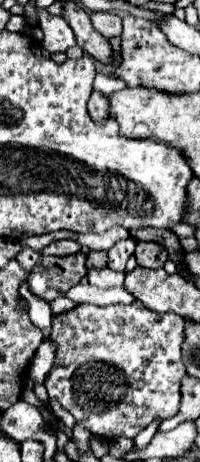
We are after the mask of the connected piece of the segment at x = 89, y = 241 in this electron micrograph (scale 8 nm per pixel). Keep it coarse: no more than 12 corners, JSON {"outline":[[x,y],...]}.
{"outline":[[121,226],[105,234],[61,232],[63,238],[75,238],[83,250],[107,252],[115,242],[131,234]]}

